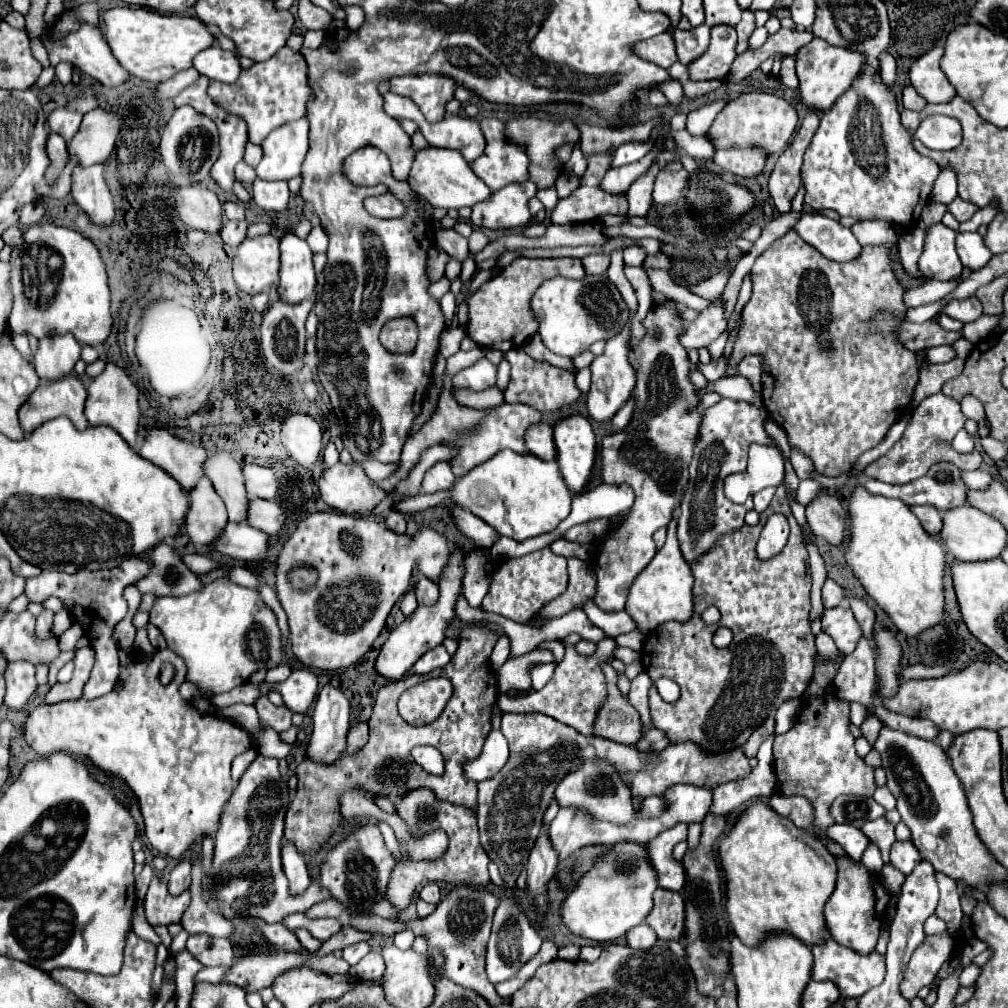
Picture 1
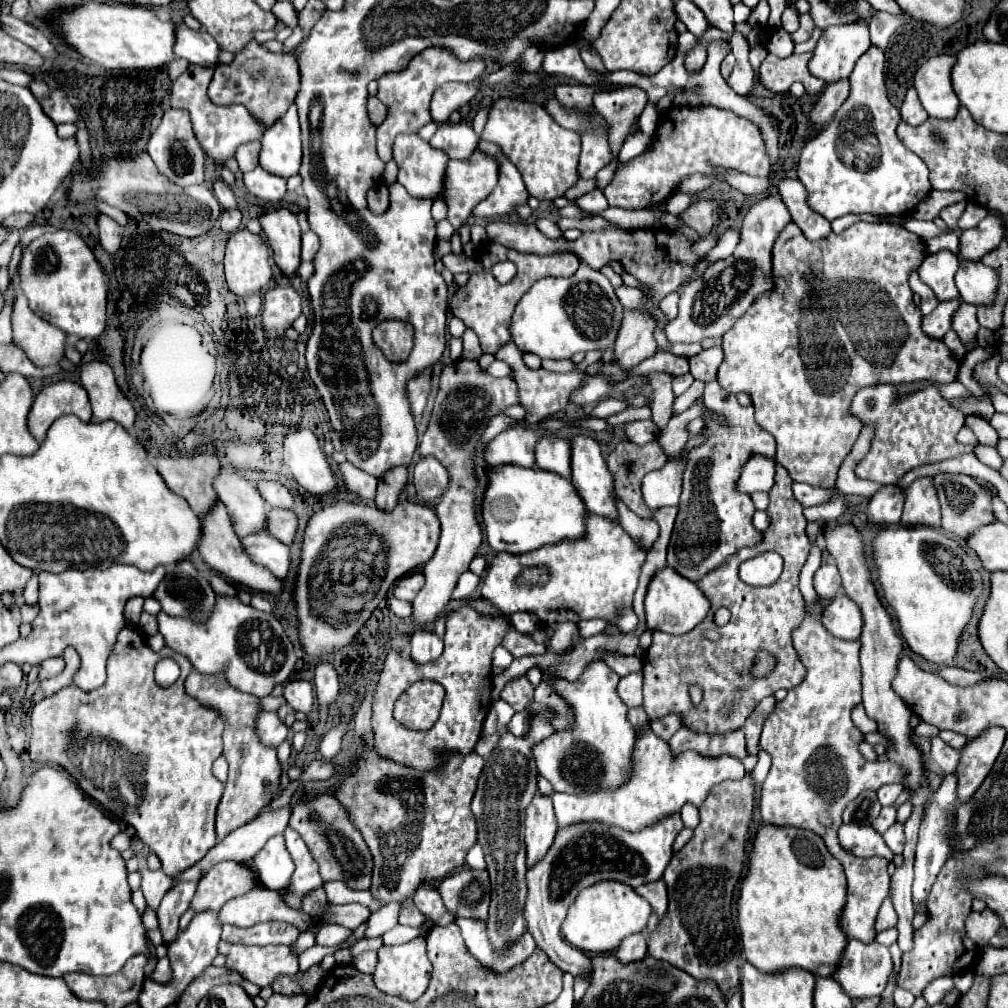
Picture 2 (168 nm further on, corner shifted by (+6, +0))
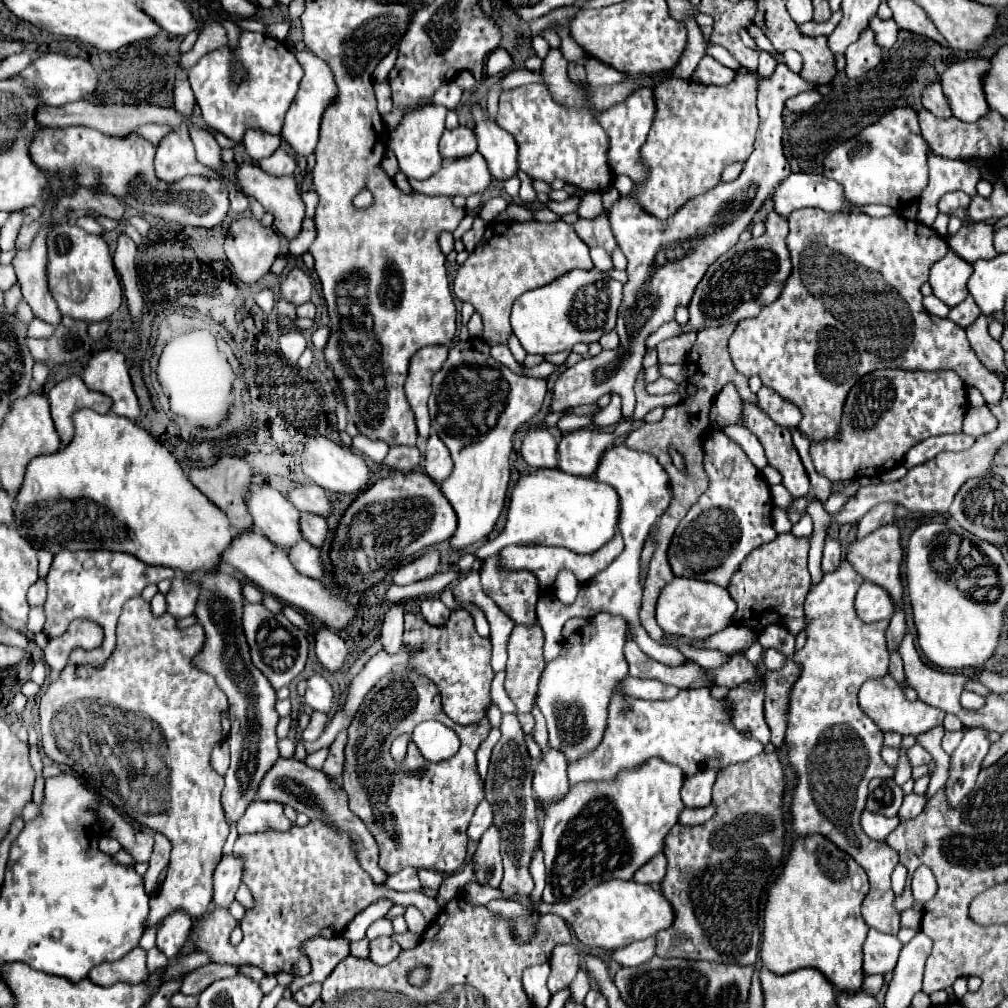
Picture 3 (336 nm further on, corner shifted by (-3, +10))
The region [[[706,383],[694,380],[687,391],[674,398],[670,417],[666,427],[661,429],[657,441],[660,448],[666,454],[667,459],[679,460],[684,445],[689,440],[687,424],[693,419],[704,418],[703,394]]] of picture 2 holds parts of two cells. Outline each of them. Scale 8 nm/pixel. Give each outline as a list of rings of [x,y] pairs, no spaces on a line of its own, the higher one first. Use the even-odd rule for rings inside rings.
[[[694,380],[687,391],[674,398],[671,413],[677,416],[680,413],[682,414],[684,410],[688,410],[692,404],[699,401],[700,397],[703,397],[705,386],[706,383],[704,383],[704,381]]]
[[[700,397],[698,402],[692,404],[688,410],[684,410],[682,414],[671,416],[667,426],[661,429],[657,441],[667,459],[680,459],[681,451],[689,440],[687,424],[693,419],[704,418],[702,401],[703,397]]]

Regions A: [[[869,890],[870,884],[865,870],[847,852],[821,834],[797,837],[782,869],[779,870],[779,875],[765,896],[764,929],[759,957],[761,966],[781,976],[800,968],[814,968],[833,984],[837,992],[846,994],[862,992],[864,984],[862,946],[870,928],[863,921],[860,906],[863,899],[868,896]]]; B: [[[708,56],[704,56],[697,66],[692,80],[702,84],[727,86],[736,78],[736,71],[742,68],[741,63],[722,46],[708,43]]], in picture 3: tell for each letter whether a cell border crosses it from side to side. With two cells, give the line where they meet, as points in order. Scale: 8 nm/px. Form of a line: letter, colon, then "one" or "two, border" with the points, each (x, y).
A: one
B: two, border (708, 56), (710, 55), (716, 61), (735, 71)

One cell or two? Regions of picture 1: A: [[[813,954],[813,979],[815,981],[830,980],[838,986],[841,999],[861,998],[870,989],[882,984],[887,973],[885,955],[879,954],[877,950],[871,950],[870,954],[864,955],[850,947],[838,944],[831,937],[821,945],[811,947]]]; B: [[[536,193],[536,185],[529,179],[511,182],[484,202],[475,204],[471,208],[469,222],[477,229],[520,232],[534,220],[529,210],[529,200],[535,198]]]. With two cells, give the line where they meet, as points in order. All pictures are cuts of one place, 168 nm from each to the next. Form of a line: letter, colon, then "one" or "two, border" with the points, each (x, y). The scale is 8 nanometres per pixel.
A: one
B: one

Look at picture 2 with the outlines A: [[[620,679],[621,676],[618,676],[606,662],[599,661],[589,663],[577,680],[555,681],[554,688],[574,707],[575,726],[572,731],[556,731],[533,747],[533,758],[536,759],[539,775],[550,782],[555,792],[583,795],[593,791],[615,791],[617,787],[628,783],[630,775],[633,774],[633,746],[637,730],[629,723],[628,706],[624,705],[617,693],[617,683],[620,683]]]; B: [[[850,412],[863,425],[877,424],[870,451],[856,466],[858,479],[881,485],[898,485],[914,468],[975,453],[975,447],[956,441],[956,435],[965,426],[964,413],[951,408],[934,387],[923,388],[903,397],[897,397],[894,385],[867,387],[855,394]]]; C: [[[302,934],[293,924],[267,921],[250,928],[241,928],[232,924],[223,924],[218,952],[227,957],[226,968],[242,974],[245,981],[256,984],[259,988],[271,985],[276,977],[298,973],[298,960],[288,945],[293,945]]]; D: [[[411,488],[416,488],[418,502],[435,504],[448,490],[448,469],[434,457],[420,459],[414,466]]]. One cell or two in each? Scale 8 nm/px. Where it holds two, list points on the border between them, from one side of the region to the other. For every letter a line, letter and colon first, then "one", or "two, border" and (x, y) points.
A: one
B: one
C: two, border (221, 940), (246, 946), (253, 944), (257, 946), (265, 944), (287, 945)
D: one

